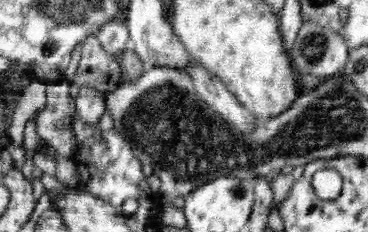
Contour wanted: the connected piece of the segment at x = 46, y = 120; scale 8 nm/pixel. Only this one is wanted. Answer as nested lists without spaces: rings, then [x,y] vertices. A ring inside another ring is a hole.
[[[69,81],[48,83],[46,86],[45,109],[37,114],[36,129],[42,142],[56,155],[73,160],[75,138],[70,127],[78,117],[75,100],[70,94]]]

